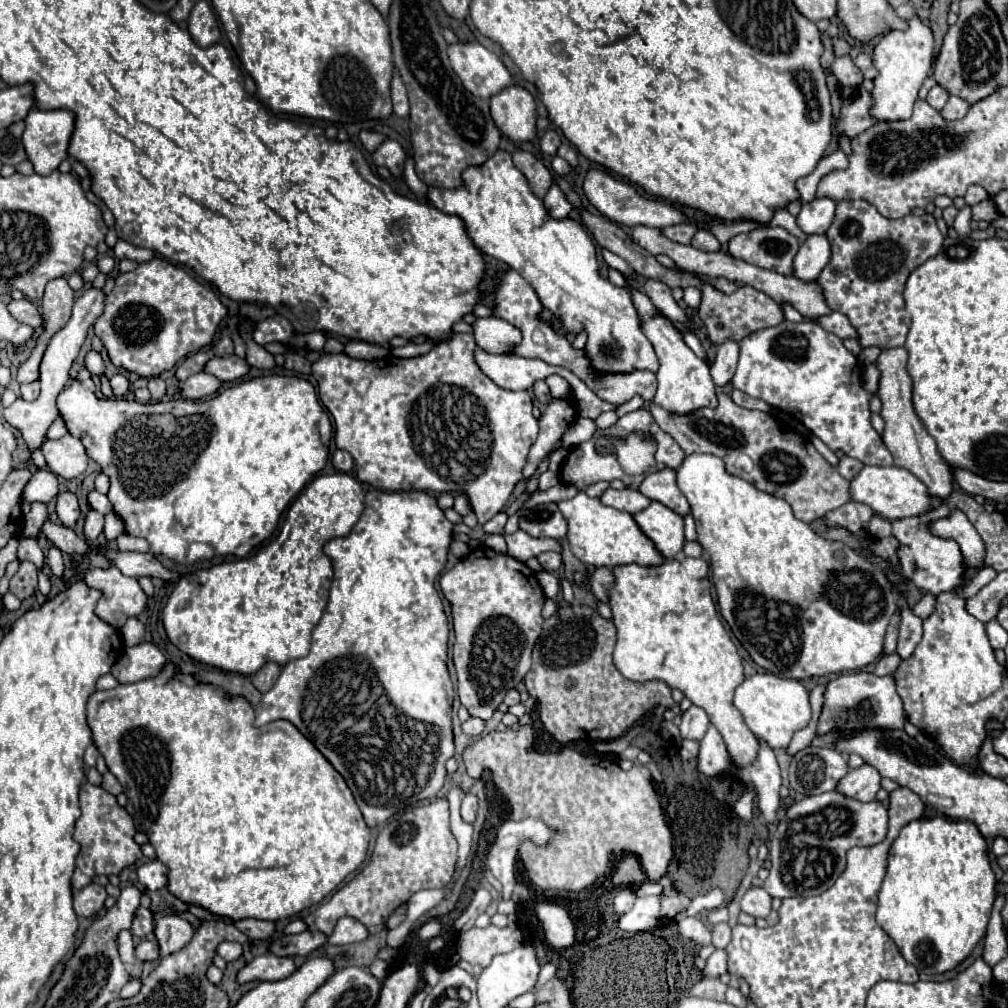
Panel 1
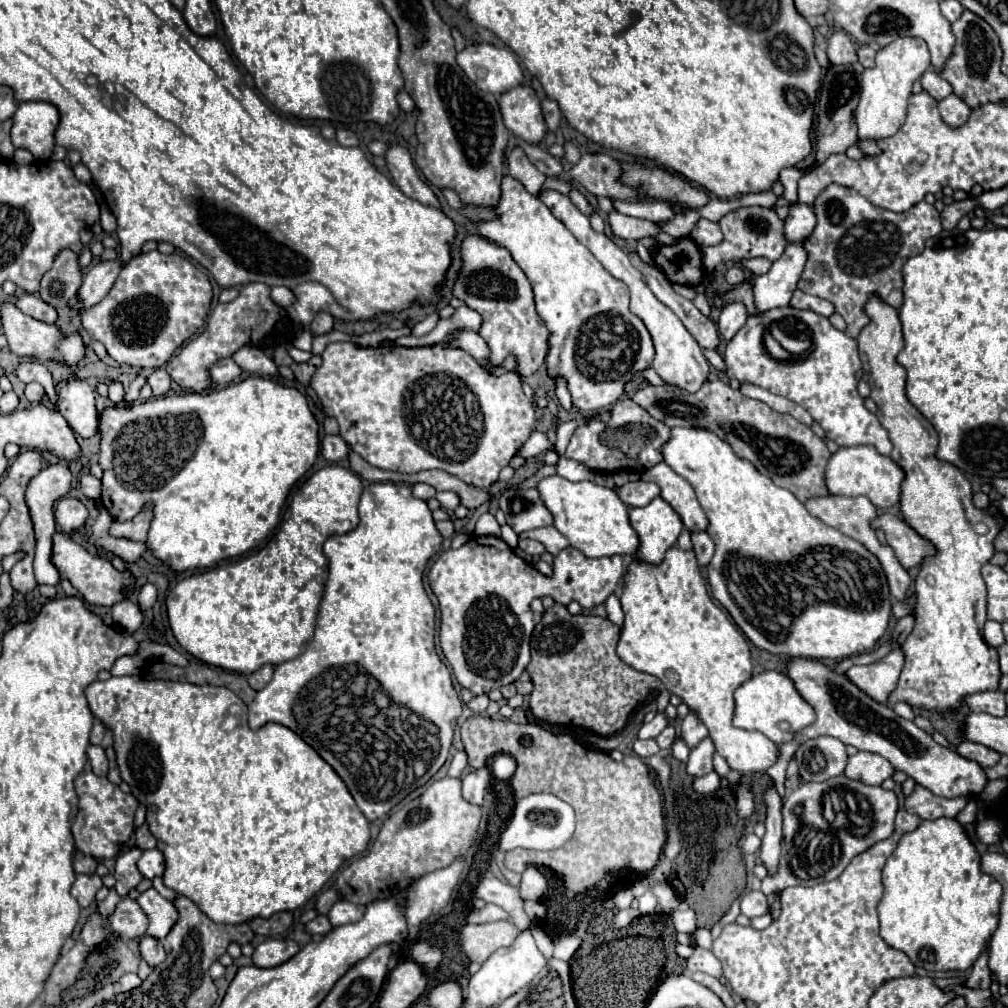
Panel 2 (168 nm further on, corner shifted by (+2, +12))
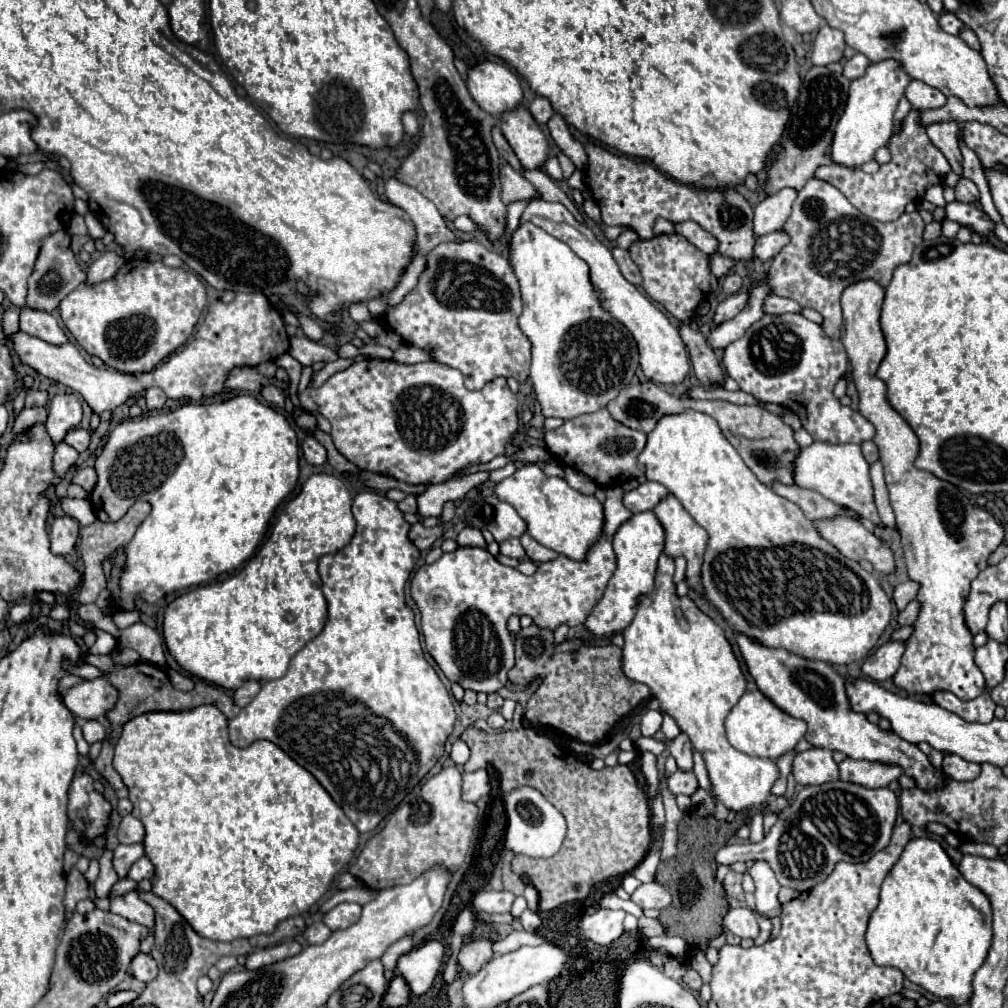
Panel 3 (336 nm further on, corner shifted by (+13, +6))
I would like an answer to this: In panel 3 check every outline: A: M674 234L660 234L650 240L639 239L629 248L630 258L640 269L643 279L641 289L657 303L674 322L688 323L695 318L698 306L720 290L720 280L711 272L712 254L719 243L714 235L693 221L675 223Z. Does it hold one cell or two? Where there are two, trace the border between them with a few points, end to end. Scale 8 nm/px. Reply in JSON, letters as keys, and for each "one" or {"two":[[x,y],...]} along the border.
{"A":{"two":[[676,232],[681,233],[710,257]]}}

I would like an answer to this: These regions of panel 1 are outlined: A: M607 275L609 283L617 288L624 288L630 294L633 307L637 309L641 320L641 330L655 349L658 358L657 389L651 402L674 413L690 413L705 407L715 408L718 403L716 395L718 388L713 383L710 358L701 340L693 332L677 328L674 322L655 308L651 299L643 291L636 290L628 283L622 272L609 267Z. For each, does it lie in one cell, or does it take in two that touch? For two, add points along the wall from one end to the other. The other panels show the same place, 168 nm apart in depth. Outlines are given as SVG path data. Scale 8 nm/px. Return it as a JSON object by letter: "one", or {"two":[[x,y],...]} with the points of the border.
{"A":{"two":[[683,331],[684,343],[698,357],[708,361]]}}

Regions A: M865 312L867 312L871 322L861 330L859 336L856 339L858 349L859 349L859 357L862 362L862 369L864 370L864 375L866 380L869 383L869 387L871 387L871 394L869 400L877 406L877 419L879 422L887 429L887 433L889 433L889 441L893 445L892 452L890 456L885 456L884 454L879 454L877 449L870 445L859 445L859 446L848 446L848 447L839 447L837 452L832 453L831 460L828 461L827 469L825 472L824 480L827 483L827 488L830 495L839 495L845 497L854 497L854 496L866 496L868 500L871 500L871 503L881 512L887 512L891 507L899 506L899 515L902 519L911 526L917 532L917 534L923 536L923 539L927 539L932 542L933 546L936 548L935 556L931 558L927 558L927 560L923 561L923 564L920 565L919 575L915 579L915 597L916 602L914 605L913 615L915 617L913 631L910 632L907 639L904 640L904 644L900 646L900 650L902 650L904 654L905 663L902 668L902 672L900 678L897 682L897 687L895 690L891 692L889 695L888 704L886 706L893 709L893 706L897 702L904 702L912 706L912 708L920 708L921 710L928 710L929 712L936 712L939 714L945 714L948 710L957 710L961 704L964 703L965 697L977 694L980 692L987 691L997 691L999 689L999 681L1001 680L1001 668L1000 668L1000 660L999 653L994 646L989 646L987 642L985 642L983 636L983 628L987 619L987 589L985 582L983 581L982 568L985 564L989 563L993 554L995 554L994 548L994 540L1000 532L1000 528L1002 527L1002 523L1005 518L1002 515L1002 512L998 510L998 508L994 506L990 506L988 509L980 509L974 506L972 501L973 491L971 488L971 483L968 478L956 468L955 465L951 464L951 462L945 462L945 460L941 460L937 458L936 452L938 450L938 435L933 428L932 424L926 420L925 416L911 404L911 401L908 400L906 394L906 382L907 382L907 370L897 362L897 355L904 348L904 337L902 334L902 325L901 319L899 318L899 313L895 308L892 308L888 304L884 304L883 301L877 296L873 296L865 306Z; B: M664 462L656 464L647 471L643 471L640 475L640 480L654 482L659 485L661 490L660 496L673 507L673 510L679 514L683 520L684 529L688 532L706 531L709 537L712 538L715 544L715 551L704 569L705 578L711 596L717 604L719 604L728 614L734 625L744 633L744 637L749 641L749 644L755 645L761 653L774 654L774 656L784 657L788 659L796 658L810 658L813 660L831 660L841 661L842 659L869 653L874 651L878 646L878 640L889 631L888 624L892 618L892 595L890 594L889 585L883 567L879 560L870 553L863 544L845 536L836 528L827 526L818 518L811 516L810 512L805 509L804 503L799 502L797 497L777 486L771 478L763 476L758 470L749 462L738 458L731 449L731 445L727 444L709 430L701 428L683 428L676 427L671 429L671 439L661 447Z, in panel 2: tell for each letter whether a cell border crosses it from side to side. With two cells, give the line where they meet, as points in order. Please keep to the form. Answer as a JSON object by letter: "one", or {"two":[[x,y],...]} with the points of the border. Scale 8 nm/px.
{"A":{"two":[[889,457],[903,471],[899,505]]},"B":{"two":[[664,460],[692,488],[694,496],[706,516],[708,522],[706,530]]}}

